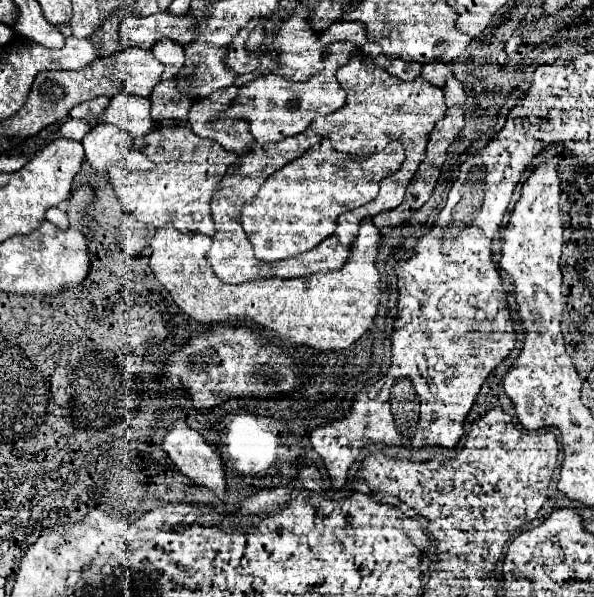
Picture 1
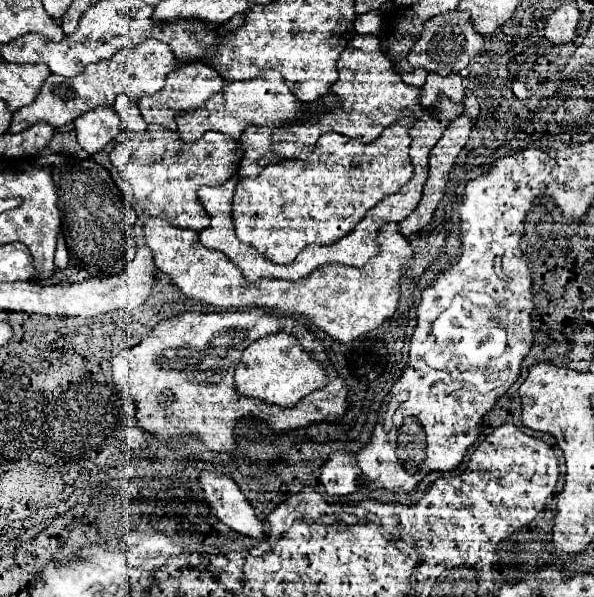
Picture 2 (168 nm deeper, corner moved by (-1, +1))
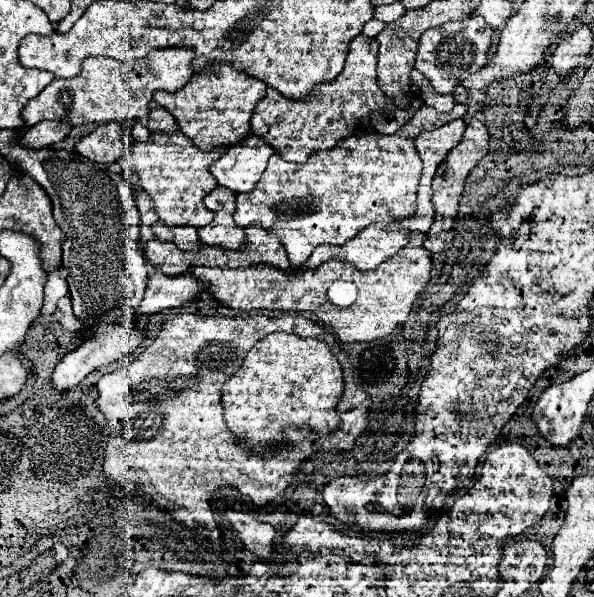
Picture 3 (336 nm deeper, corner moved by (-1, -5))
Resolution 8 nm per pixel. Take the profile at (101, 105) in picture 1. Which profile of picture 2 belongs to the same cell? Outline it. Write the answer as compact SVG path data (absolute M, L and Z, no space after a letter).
M100 107L80 115L76 121L76 133L80 147L94 155L104 149L120 133L120 117L114 107Z

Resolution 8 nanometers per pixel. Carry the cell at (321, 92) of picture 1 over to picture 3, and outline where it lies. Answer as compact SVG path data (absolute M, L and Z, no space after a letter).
M212 65L212 73L202 73L196 81L192 79L184 89L176 93L156 91L154 101L166 107L178 121L182 133L192 139L192 143L204 151L218 145L232 145L244 137L244 129L250 127L252 109L264 97L266 83L262 79L242 75L228 65Z

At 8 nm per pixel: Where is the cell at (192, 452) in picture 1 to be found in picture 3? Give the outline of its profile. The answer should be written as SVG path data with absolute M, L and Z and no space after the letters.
M230 507L226 509L226 517L228 517L230 525L234 527L234 531L240 535L240 539L248 551L256 553L260 559L266 559L266 561L274 559L272 551L274 551L276 529L272 525L258 523L250 513L234 511Z

